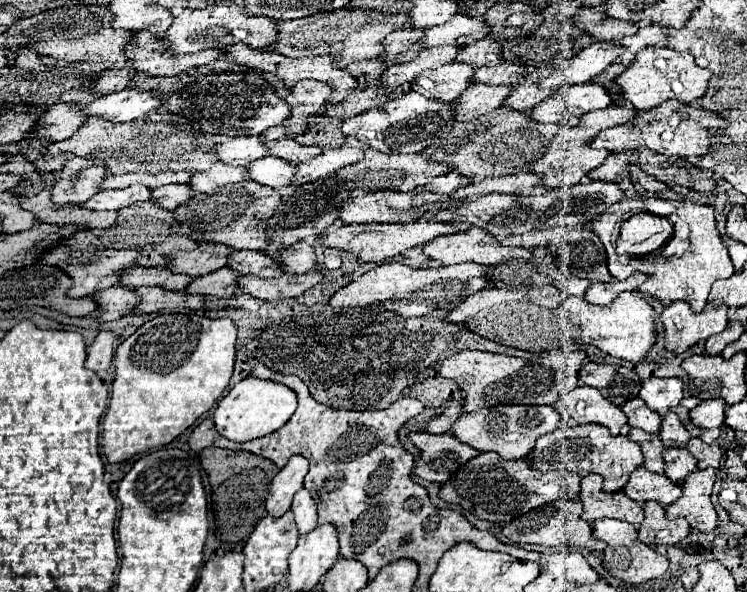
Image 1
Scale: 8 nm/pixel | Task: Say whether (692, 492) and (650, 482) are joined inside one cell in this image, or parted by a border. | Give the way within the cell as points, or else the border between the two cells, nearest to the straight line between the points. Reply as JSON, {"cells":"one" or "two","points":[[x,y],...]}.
{"cells":"two","points":[[665,508],[675,503],[675,501],[677,501],[677,499],[681,497],[682,489],[680,484]]}

